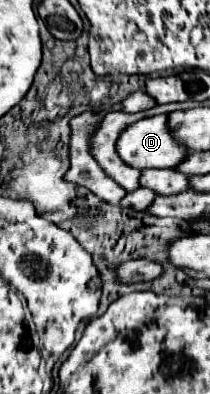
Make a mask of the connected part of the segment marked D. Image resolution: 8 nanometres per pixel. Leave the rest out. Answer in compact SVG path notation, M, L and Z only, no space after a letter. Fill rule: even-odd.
M166 115L142 119L122 131L118 139L118 153L128 165L138 169L176 169L188 157L188 149L174 139Z

